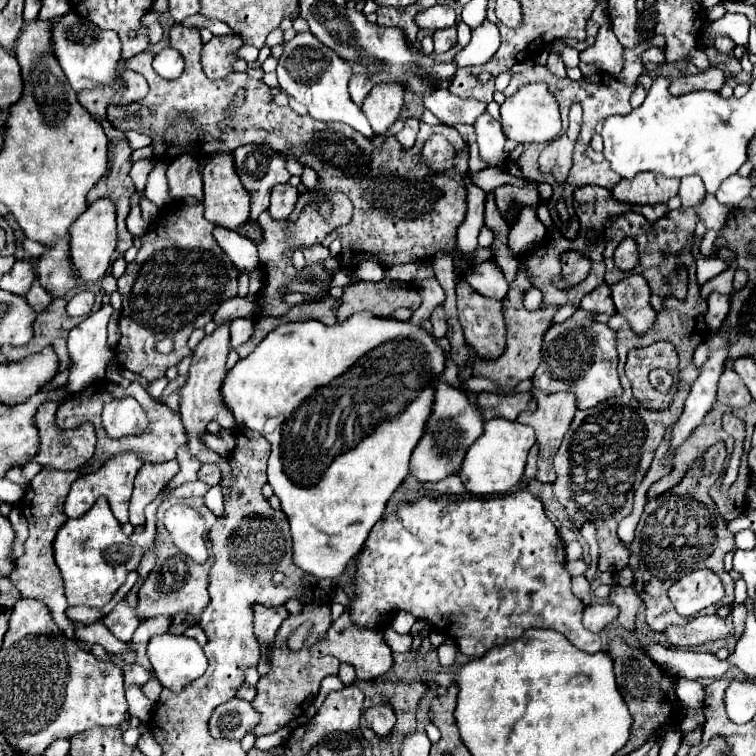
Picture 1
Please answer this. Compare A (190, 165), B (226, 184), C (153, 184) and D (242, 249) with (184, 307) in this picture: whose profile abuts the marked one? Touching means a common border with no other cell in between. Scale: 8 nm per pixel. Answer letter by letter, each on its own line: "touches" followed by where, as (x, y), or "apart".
A: touches (186, 197)
B: touches (205, 216)
C: touches (164, 205)
D: touches (224, 251)

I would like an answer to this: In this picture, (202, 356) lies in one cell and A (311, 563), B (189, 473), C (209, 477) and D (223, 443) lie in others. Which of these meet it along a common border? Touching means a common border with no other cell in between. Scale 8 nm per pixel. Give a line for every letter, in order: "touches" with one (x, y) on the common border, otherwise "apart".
A: touches (225, 404)
B: touches (193, 454)
C: touches (210, 463)
D: touches (207, 447)

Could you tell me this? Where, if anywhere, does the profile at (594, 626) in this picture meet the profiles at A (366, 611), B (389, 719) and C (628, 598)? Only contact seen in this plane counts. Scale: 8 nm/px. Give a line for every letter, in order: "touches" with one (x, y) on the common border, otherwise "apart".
A: touches (585, 626)
B: apart
C: touches (616, 606)

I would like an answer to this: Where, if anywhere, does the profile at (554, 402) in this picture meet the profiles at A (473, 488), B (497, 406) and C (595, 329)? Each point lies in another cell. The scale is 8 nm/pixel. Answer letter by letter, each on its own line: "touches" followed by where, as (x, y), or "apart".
A: touches (529, 426)
B: touches (529, 410)
C: touches (559, 391)

